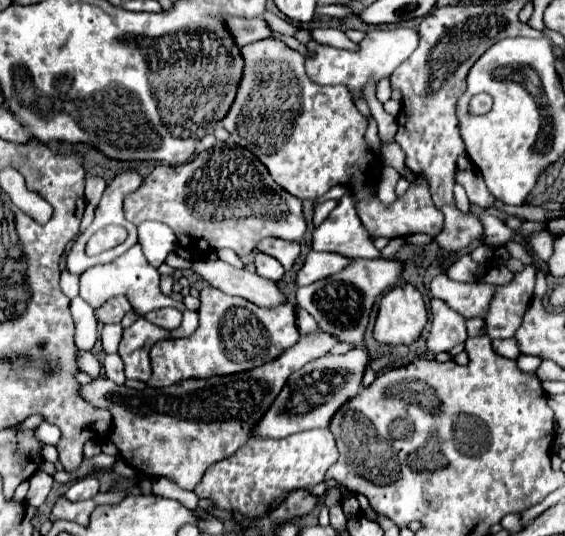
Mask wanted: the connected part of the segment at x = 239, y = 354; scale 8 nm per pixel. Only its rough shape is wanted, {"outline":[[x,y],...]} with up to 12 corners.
{"outline":[[203,288],[199,328],[151,350],[151,388],[245,372],[299,342],[289,302]]}

